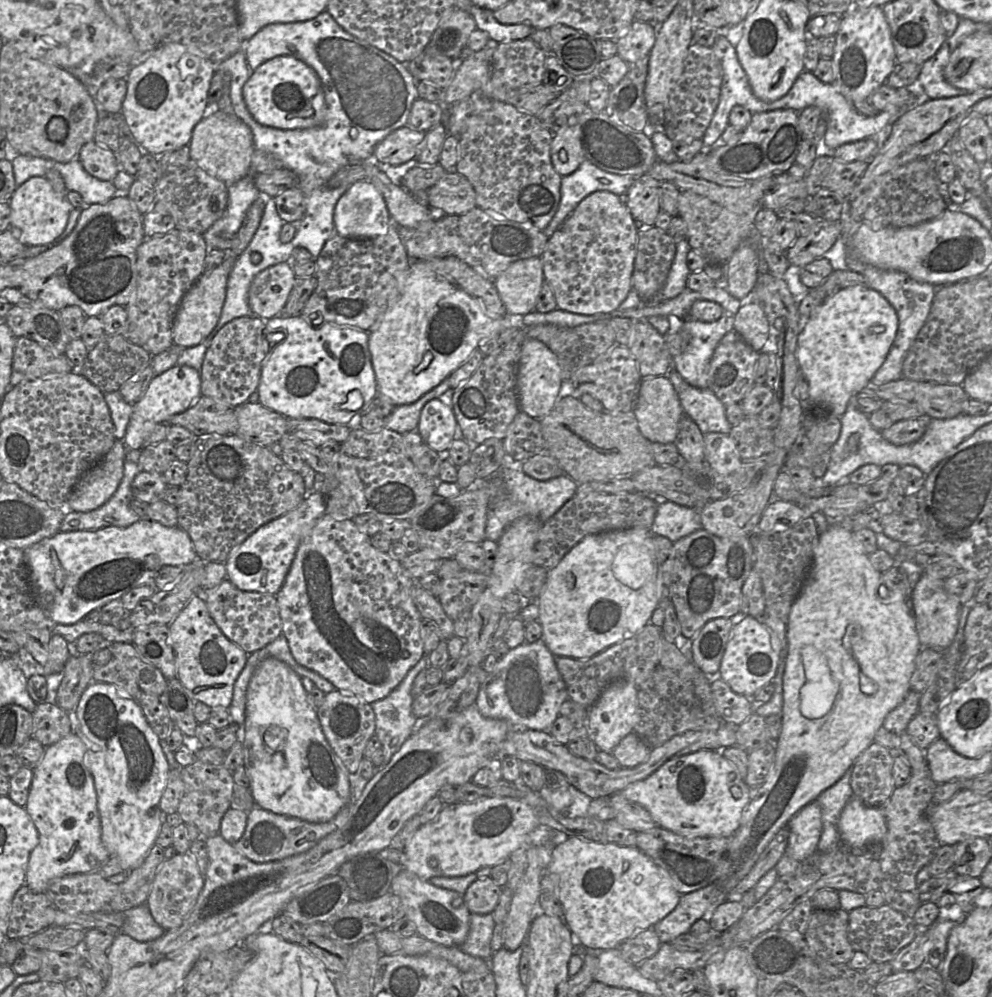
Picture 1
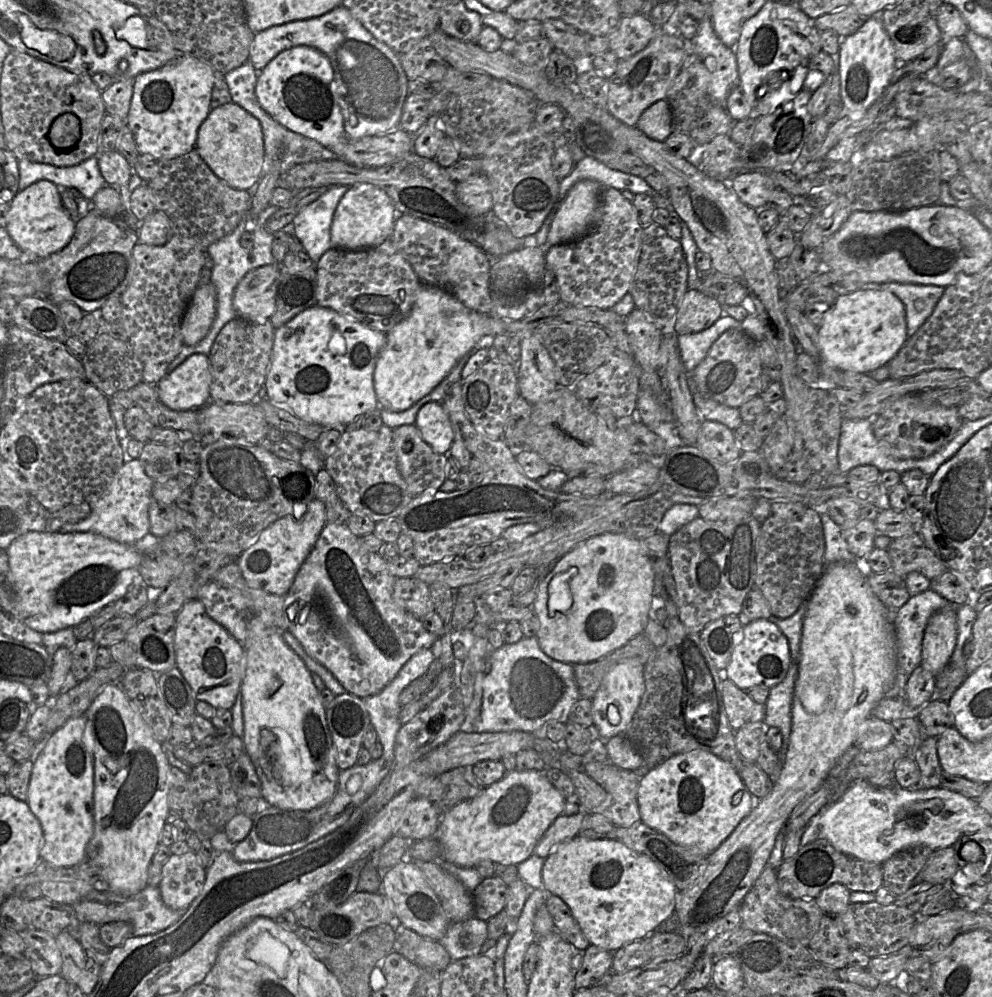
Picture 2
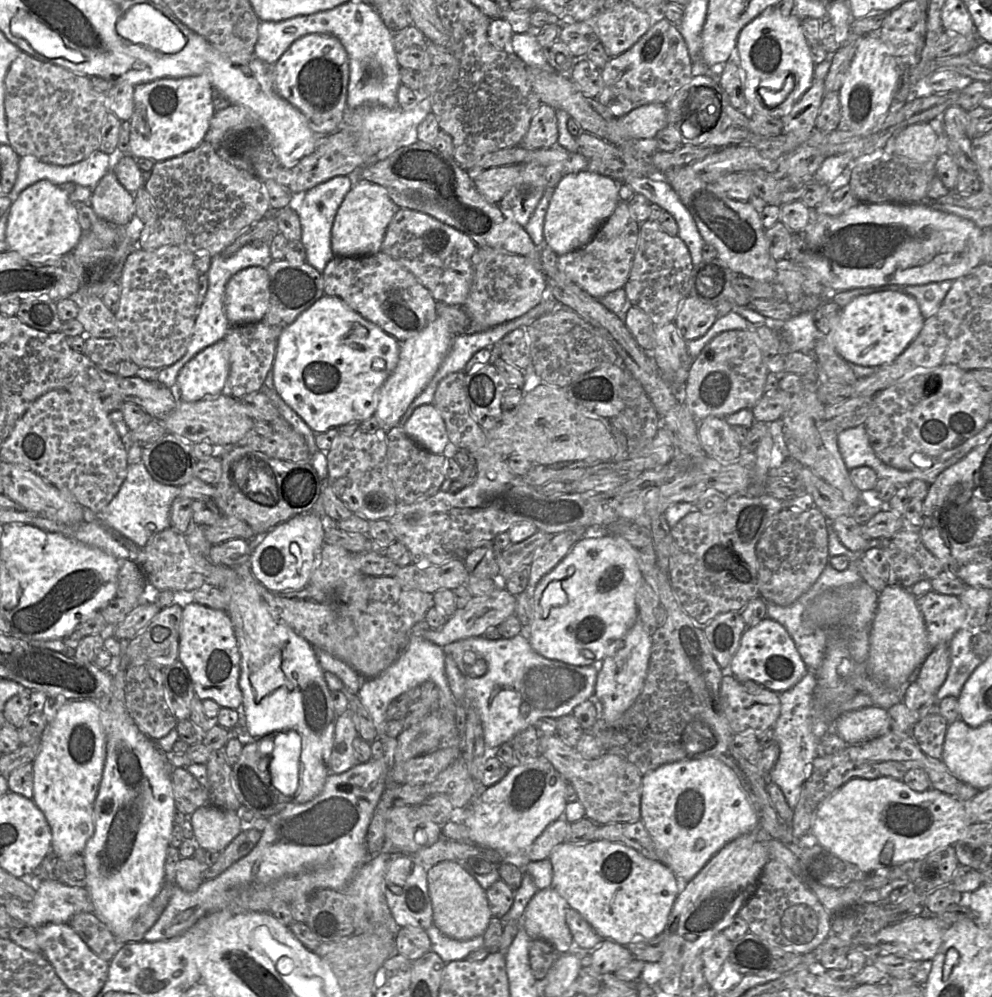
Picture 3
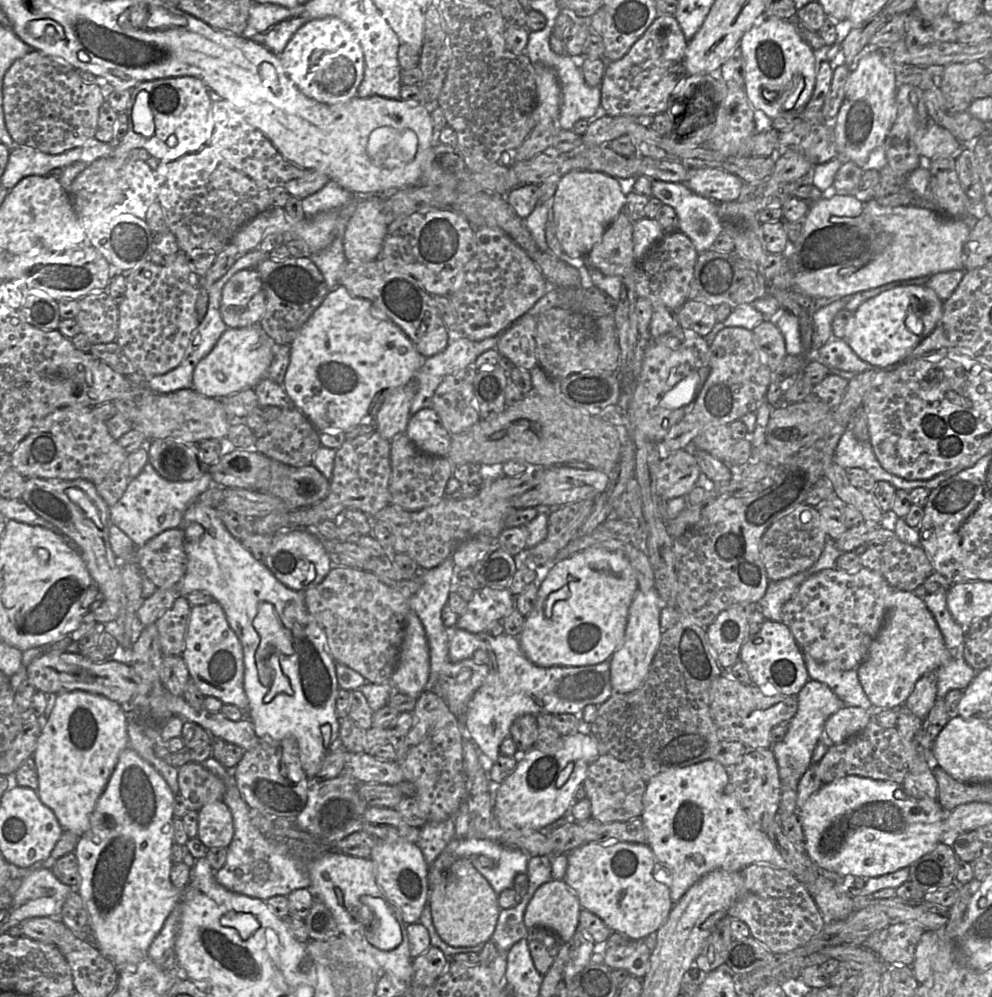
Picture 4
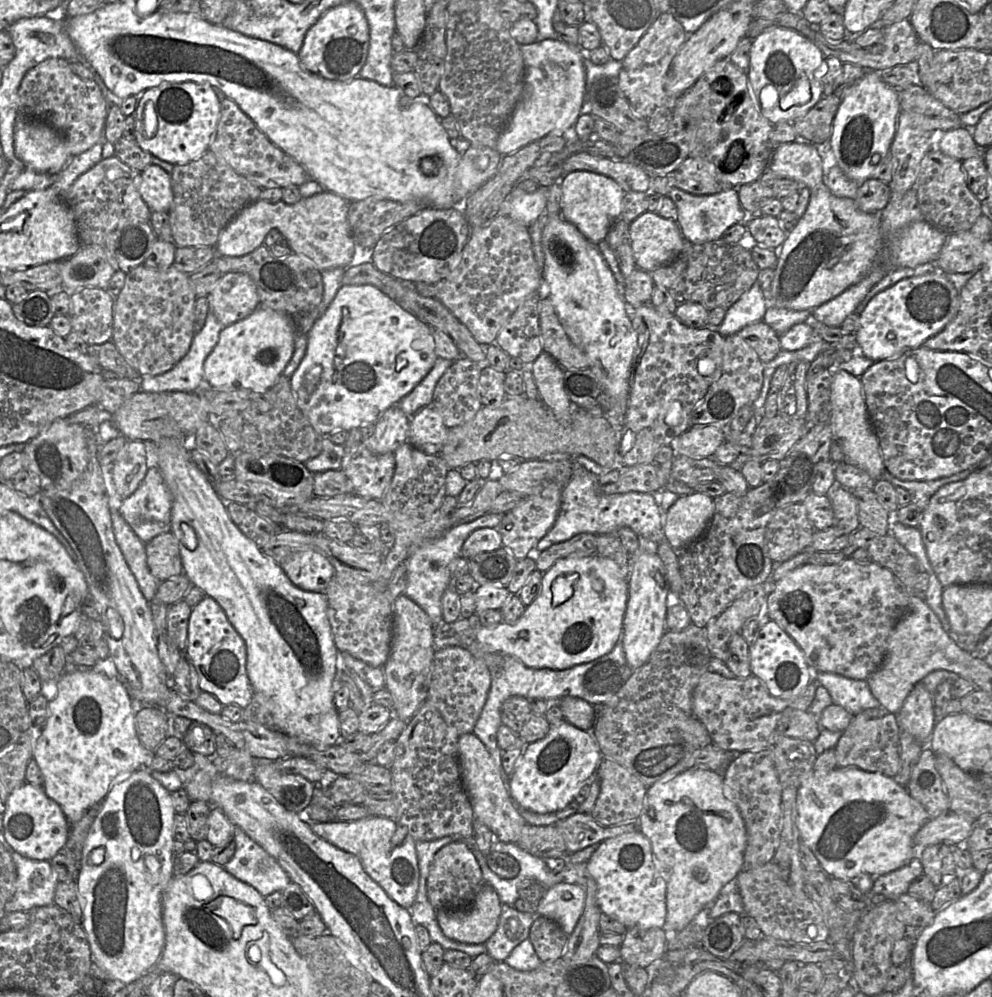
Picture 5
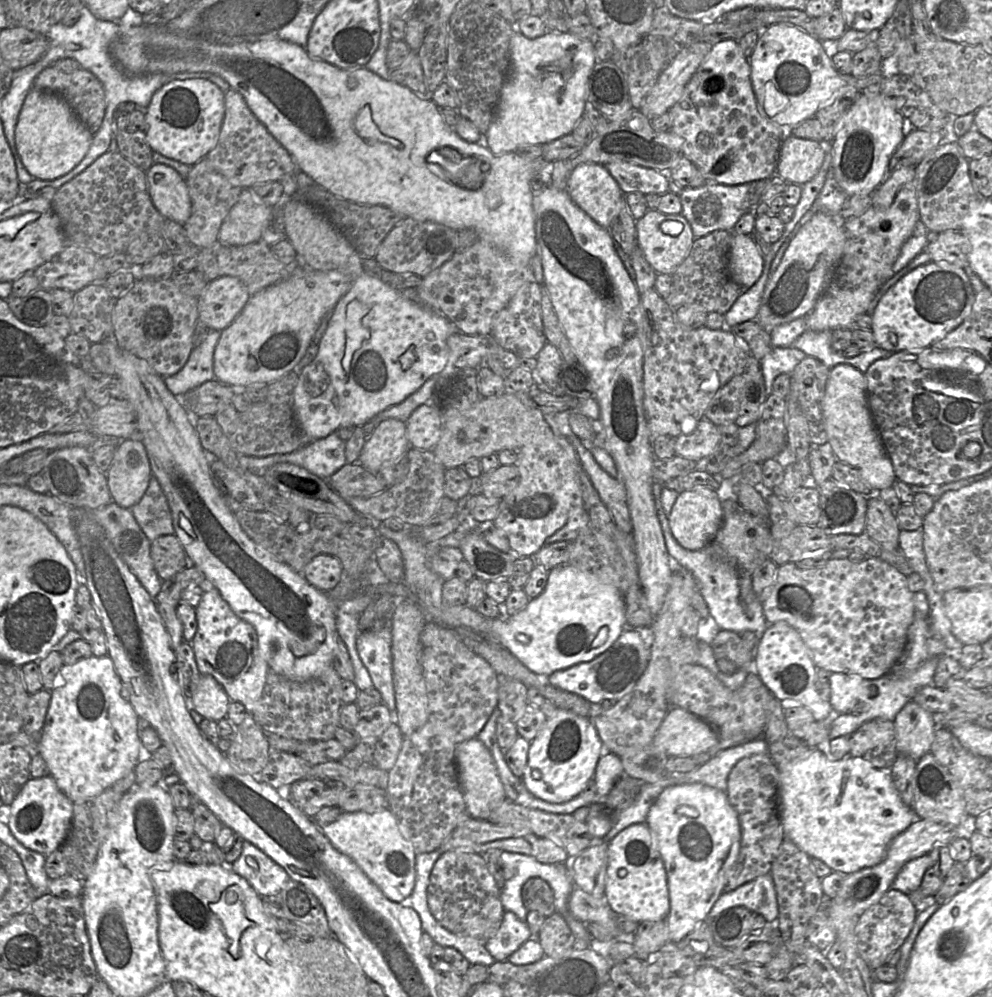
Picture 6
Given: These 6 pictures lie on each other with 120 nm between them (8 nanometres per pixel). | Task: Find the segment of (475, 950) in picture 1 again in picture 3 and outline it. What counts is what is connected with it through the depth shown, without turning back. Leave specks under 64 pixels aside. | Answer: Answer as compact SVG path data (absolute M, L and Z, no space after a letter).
M434 923L426 932L431 942L431 951L438 954L445 963L464 960L471 952L484 947L483 936L455 940L443 934Z

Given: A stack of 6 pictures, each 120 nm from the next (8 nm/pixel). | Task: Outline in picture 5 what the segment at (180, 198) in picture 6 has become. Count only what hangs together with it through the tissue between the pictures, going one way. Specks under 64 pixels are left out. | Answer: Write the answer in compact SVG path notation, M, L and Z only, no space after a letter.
M150 164L140 172L139 192L152 212L168 212L173 203L171 174Z

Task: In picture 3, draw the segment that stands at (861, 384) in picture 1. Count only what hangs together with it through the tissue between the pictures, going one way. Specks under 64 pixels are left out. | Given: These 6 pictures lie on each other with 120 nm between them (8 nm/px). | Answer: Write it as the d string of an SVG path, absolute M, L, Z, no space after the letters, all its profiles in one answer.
M878 291L860 295L831 319L828 339L848 363L880 367L895 360L923 328L923 318L915 298L899 291Z

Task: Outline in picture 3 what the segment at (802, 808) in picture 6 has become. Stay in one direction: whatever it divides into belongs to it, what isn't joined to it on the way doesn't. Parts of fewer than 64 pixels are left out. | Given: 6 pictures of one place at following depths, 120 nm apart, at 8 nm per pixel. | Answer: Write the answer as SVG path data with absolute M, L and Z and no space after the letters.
M892 777L852 778L818 805L810 833L835 856L873 873L954 845L971 824L964 802L932 787L917 792Z

